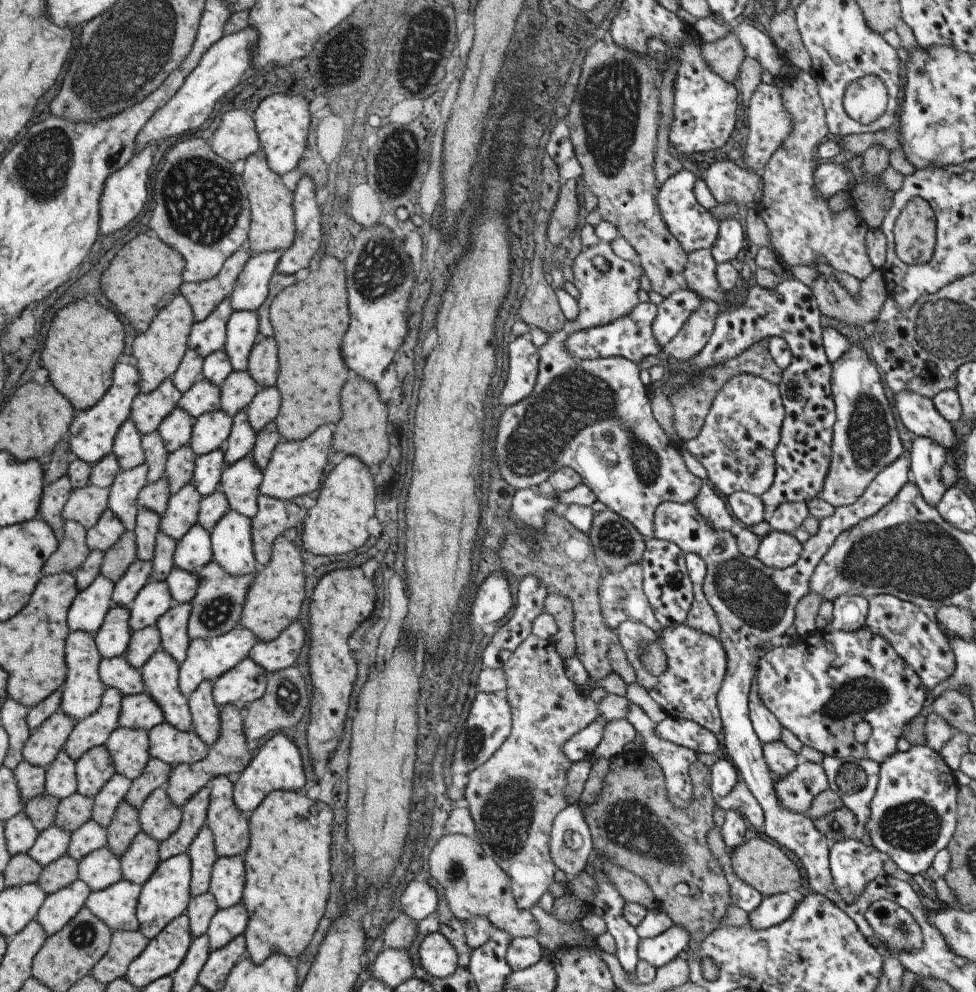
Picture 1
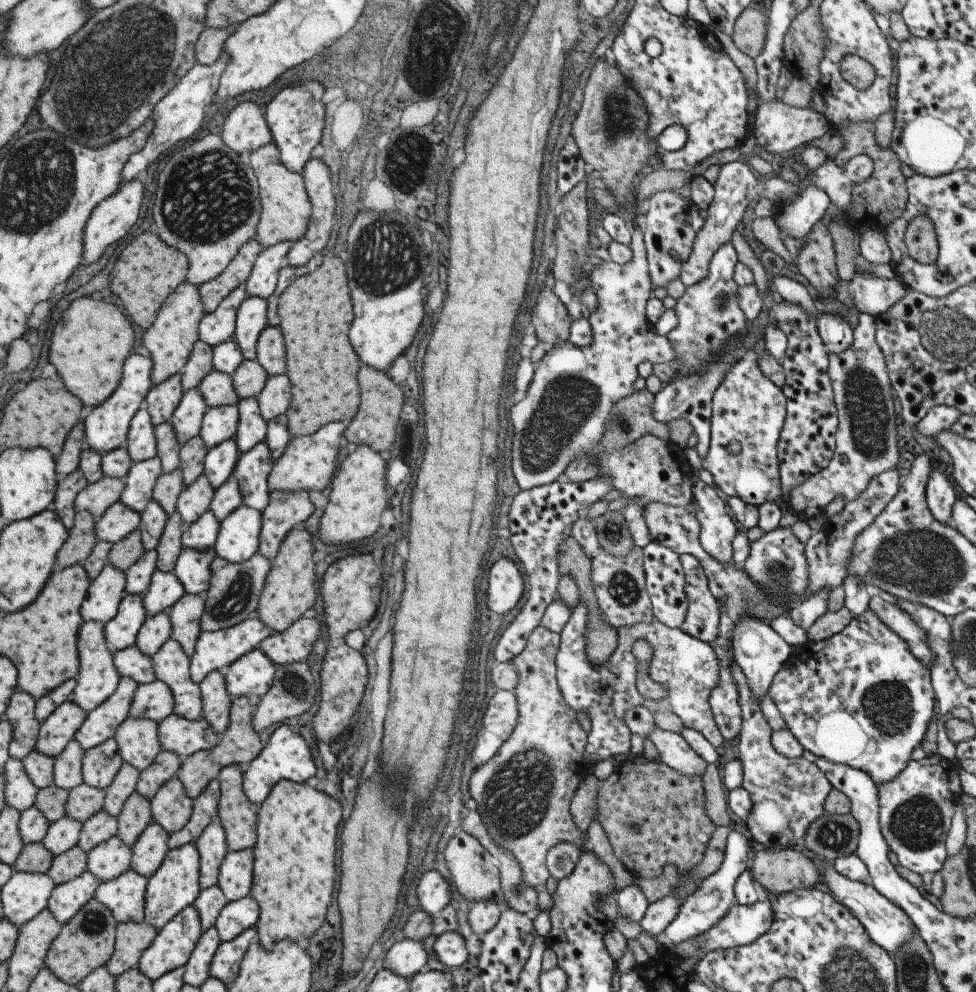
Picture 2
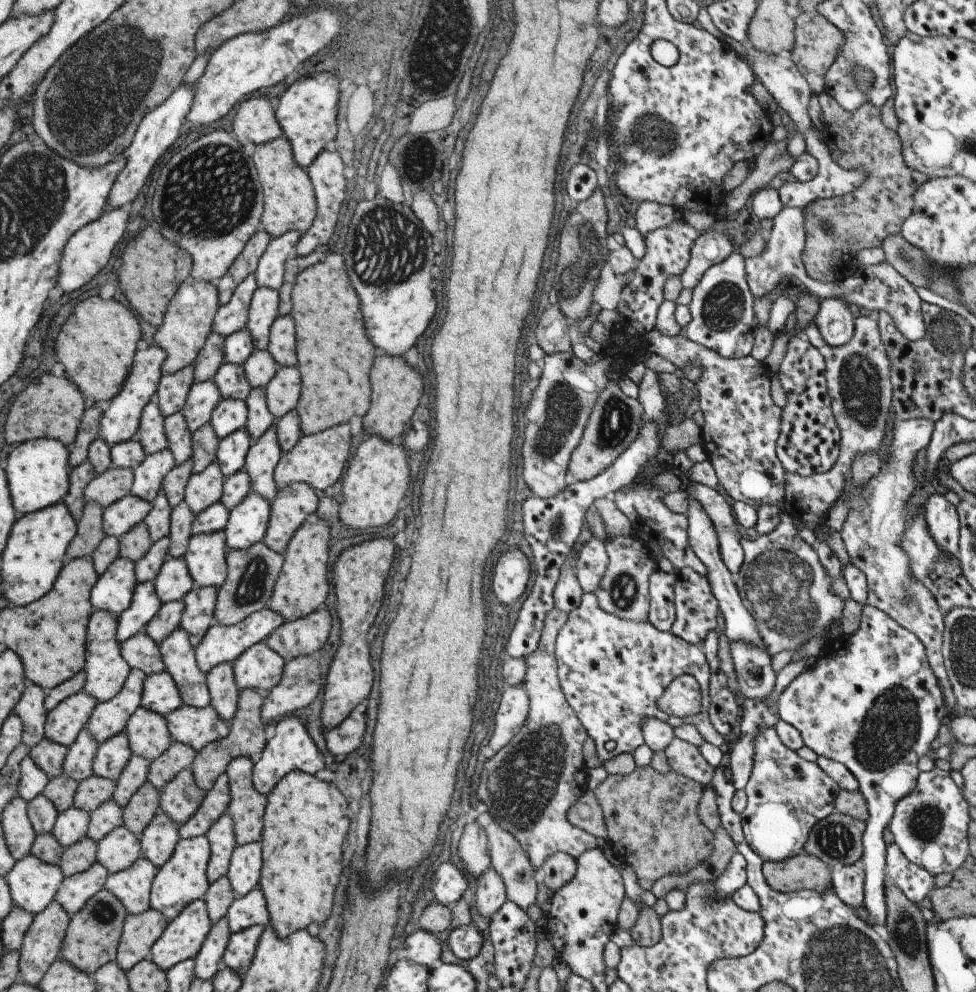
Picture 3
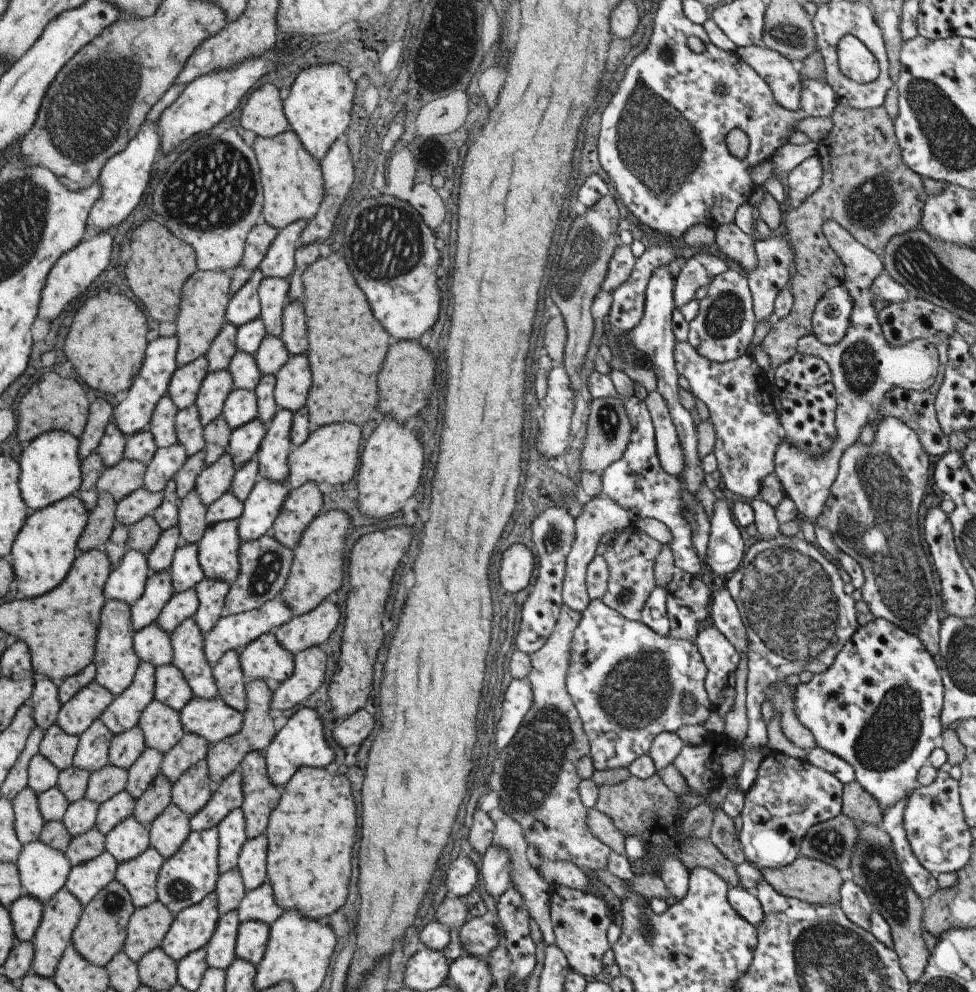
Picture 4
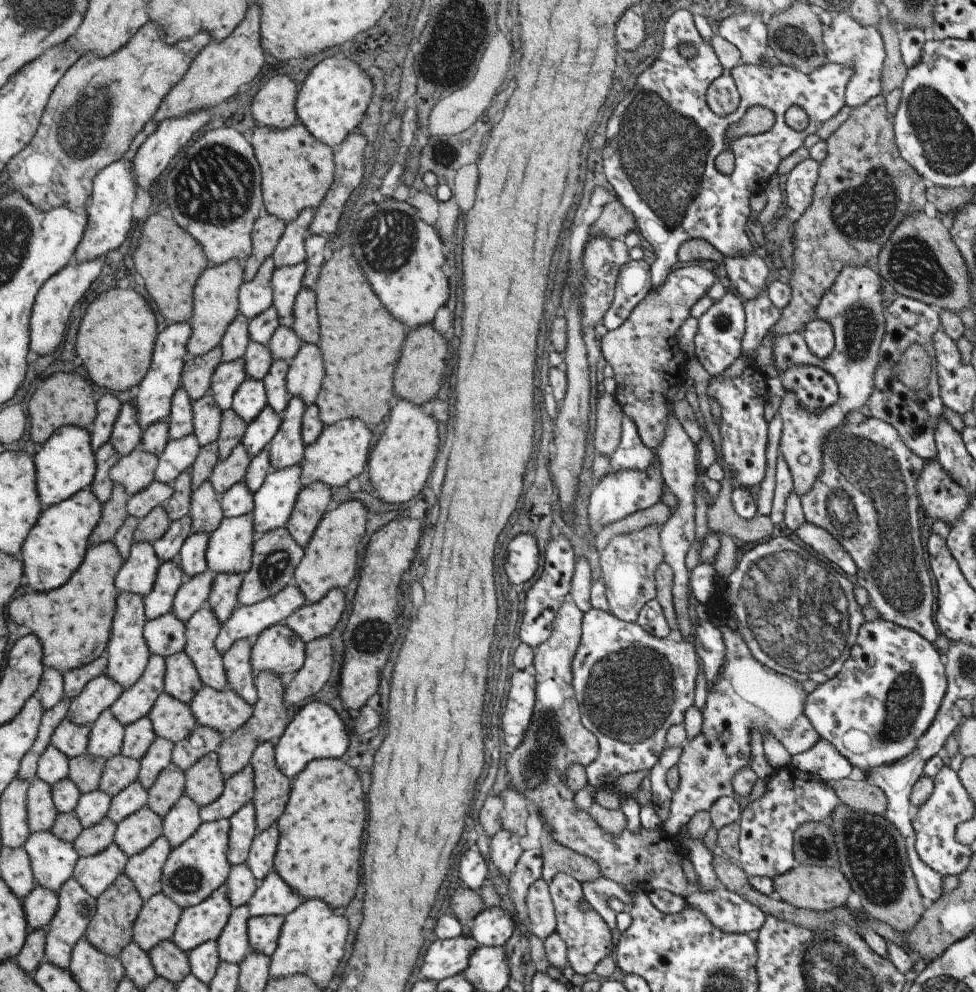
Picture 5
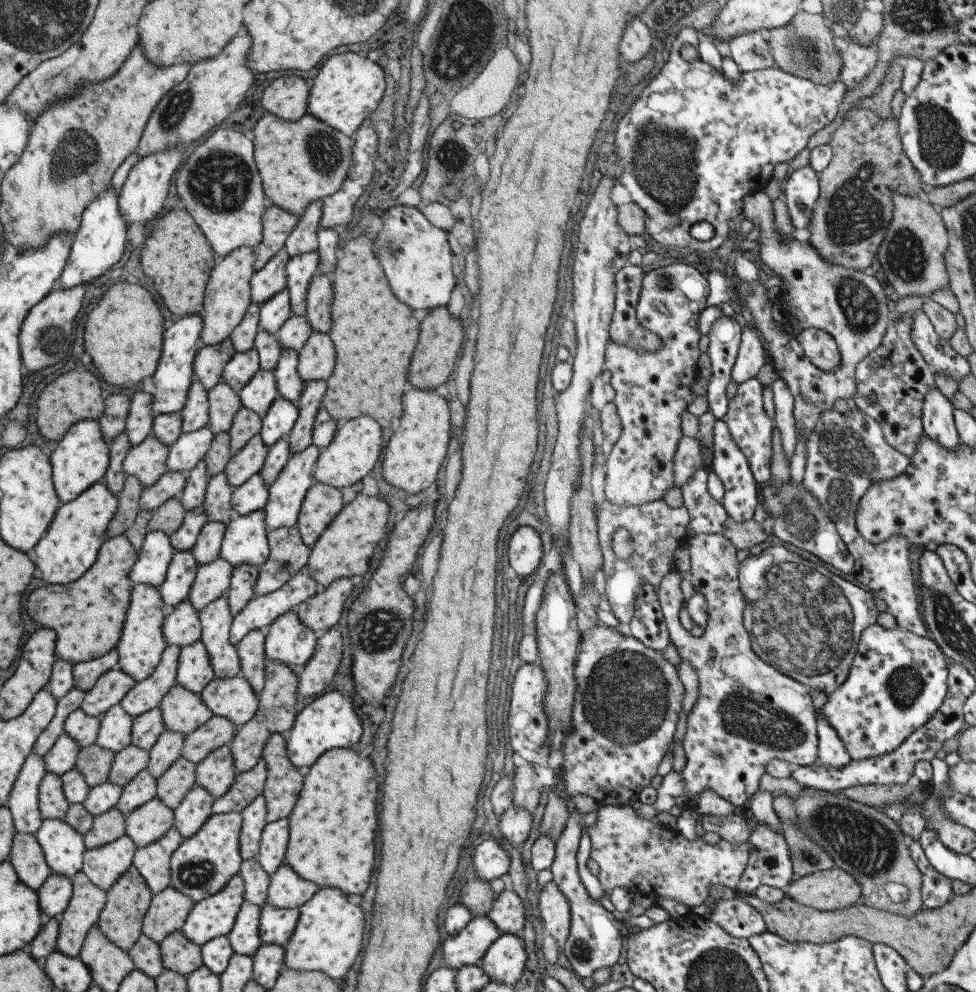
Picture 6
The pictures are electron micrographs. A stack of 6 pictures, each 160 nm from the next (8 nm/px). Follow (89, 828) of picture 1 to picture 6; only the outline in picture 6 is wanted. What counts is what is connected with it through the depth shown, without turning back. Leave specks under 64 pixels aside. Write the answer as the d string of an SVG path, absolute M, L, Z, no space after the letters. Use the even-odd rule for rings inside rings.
M144 769L121 787L121 795L115 808L126 817L154 797L156 797L156 780L153 780L151 774Z

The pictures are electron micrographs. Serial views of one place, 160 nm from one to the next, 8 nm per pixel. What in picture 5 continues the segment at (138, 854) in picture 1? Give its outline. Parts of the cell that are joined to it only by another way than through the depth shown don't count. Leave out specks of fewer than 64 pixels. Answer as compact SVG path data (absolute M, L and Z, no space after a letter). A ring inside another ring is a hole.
M181 795L179 800L162 816L162 834L170 848L179 846L191 836L202 820L199 816L201 807L195 804L187 795Z

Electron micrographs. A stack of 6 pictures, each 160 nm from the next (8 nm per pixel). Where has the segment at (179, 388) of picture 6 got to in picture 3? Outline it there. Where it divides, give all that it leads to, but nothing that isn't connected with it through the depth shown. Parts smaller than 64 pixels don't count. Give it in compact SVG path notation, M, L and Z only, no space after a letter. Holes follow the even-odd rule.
M149 346L145 350L137 349L131 362L131 369L125 378L120 392L111 398L108 408L101 412L99 418L99 439L112 447L119 442L134 438L143 406L153 399L157 384L160 380L161 364L165 359L165 352L159 346Z

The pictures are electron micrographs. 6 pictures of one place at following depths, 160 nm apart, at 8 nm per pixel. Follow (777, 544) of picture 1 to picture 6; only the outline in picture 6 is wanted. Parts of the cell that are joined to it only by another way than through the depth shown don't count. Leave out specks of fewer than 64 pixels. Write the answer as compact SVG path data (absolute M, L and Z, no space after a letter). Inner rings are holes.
M769 546L758 556L749 556L738 567L739 590L743 594L742 624L750 640L750 648L755 656L775 668L777 672L799 682L808 690L831 694L843 685L852 664L861 632L876 624L877 608L873 595L851 582L839 578L837 574L815 566L812 562L786 550L784 546Z

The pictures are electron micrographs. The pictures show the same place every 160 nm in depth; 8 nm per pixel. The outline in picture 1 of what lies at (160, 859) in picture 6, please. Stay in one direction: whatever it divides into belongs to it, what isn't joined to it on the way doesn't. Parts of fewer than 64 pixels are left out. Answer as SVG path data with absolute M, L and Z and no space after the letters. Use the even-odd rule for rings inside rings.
M120 879L108 888L90 892L83 906L99 918L110 932L138 930L135 916L135 904L139 897L140 886Z

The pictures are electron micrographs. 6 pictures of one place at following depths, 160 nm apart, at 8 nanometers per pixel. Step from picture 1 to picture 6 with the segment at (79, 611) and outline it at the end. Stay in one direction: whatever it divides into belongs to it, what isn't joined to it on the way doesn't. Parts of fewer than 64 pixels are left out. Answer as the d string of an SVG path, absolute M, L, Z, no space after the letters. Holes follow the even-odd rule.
M163 532L146 533L141 549L136 554L137 560L127 574L130 584L147 584L159 590L173 554L169 538Z

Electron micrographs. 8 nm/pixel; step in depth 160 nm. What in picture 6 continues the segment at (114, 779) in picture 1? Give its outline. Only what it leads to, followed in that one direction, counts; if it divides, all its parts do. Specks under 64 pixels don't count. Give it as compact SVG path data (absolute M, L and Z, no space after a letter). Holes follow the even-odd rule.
M164 730L148 751L146 770L153 780L159 779L169 766L180 758L184 736L179 732Z

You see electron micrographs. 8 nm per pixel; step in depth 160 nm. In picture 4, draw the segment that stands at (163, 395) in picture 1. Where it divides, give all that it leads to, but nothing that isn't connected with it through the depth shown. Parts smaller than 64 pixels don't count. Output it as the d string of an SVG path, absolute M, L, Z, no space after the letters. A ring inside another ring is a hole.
M200 356L190 363L178 365L173 371L166 394L178 410L194 404L201 381L208 372L206 364L205 356Z

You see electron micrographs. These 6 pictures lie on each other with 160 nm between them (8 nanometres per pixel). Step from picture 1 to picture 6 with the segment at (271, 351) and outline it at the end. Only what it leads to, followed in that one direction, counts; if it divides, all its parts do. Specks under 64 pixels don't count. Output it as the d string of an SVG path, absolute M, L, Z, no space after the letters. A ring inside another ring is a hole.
M317 272L311 277L306 290L306 313L304 314L313 332L329 332L331 303L332 281L330 276Z

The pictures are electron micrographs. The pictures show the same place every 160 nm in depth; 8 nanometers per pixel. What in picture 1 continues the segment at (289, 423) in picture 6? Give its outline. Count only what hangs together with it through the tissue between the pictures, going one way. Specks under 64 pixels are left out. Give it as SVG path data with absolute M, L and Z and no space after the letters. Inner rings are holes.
M222 449L195 458L195 467L191 474L193 488L202 498L212 494L218 488L221 472L225 468Z

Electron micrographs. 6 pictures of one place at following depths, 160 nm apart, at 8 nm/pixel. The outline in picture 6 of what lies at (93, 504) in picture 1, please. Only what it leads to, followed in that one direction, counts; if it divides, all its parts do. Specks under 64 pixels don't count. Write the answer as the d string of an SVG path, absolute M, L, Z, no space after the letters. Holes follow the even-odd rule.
M149 434L128 450L122 462L123 472L135 476L142 487L149 487L167 471L167 453L168 446Z

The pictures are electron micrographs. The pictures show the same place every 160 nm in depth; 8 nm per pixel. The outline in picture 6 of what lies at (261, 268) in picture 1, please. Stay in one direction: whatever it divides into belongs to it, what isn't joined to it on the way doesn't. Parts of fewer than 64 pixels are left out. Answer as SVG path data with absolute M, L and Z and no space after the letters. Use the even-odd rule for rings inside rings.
M322 200L310 202L303 214L298 217L296 225L285 239L283 246L289 259L316 250L318 241L316 232L321 228L321 205Z

